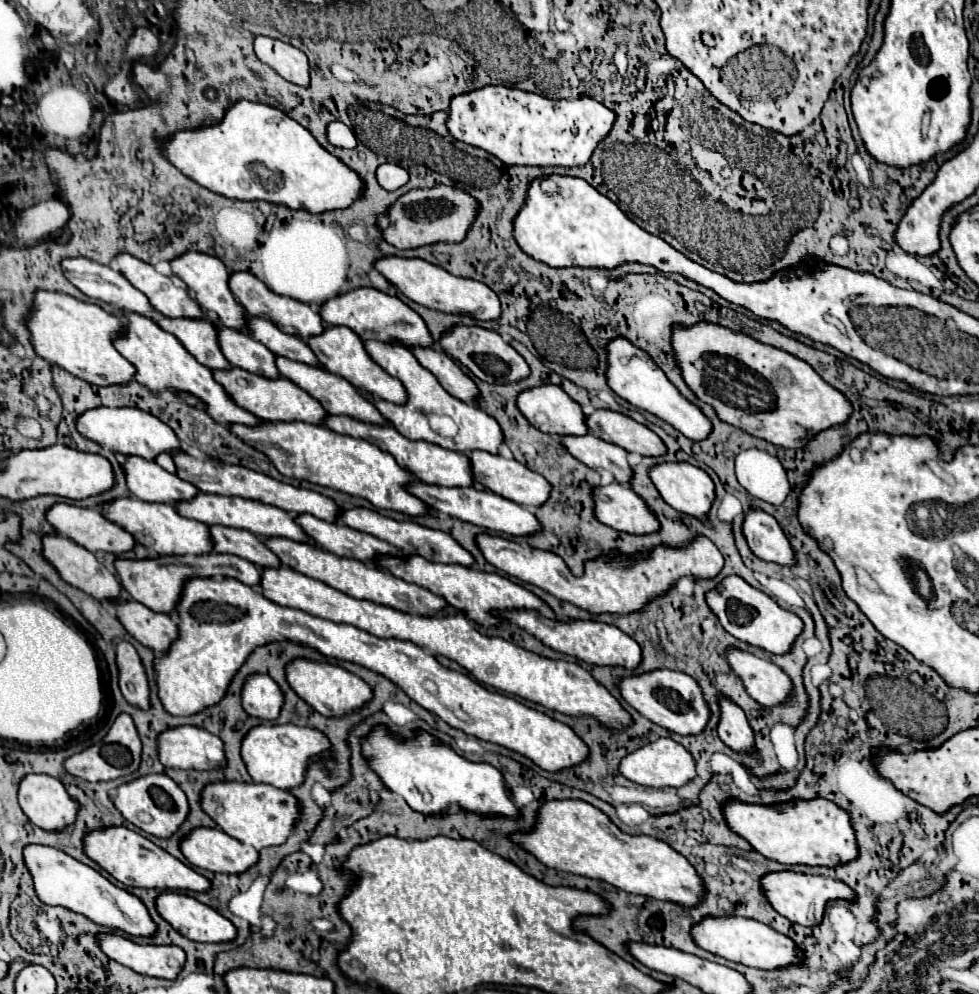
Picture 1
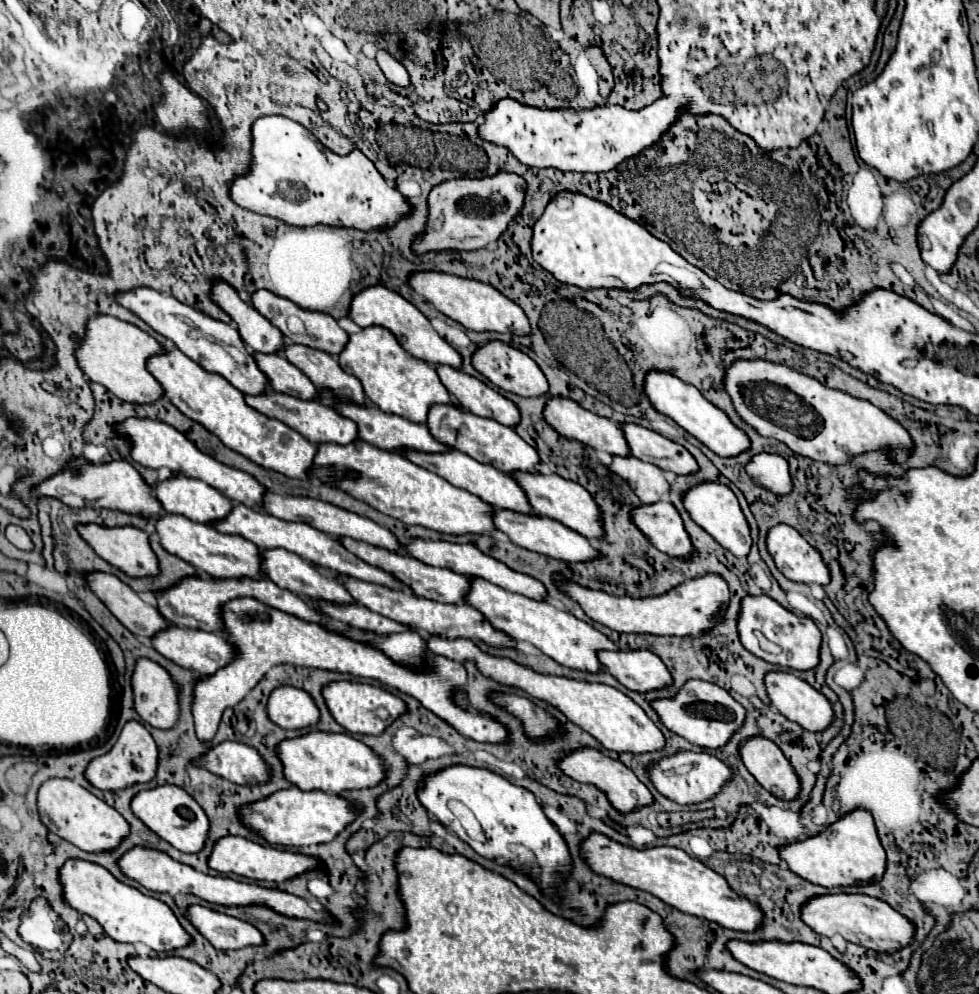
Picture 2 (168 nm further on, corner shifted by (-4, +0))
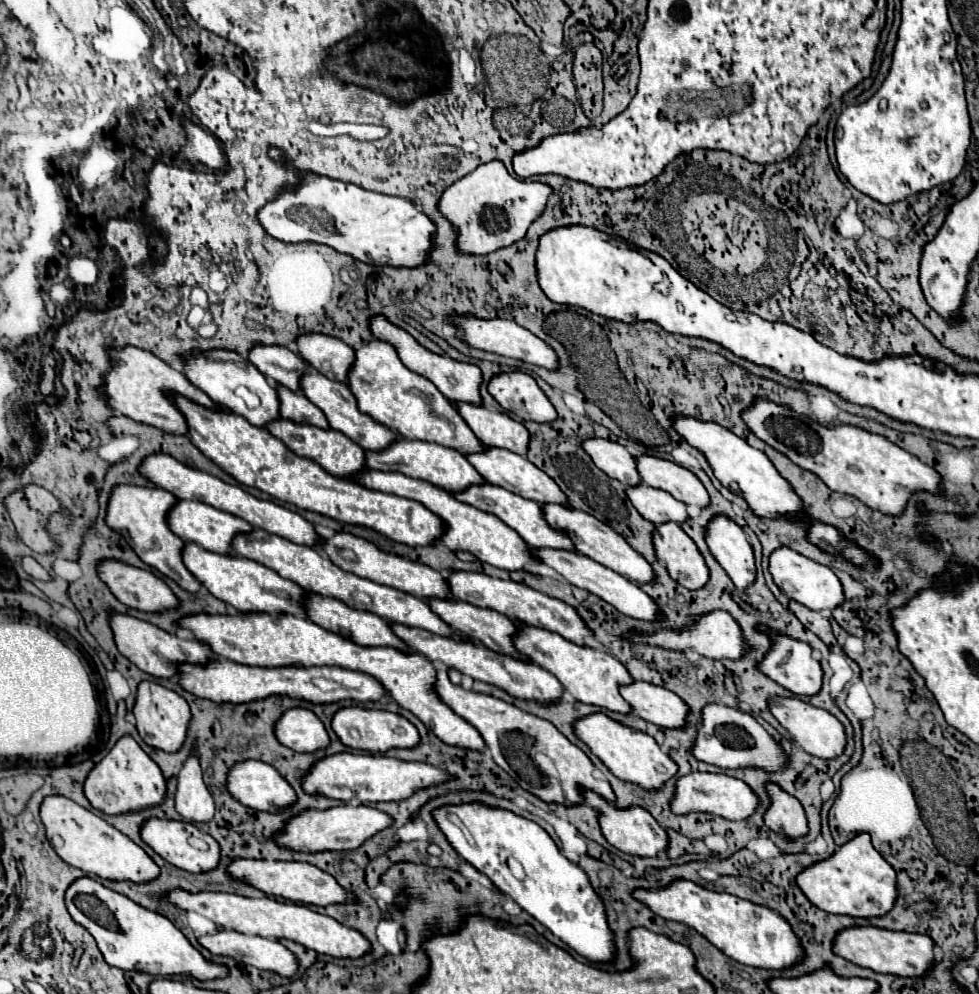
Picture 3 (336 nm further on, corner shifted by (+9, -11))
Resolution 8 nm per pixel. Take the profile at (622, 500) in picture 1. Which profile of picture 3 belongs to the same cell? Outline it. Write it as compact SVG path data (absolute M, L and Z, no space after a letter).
M667 521L653 529L653 549L673 581L687 589L699 589L707 583L709 569L695 543L683 533L679 523Z

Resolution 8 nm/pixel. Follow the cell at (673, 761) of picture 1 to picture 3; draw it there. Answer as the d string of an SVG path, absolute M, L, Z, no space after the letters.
M689 773L677 779L675 783L675 795L669 803L671 813L675 815L687 815L687 813L711 813L711 815L719 815L725 819L733 819L733 821L741 821L747 819L755 807L757 807L759 799L757 795L739 779L729 777L729 775L719 775L719 773Z

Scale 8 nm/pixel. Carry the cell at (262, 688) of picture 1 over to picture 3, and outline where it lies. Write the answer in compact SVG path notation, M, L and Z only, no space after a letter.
M291 707L275 721L275 737L281 745L311 753L329 745L329 735L323 723L307 707Z

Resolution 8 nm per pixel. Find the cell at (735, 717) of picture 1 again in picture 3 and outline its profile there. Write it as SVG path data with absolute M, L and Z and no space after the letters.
M767 781L765 789L771 799L763 815L765 825L775 833L783 833L789 837L803 837L807 833L807 819L801 803L773 781Z

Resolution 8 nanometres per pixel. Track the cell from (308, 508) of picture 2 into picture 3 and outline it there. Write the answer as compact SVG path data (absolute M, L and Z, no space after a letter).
M335 533L333 537L329 539L321 539L317 543L317 547L335 563L339 565L341 569L345 571L351 571L359 577L365 577L365 579L371 579L371 581L377 581L377 583L383 583L383 585L389 585L389 587L395 587L395 589L401 589L405 593L411 593L415 597L421 597L421 599L427 599L427 597L449 597L449 589L447 589L447 583L443 579L443 575L439 575L435 569L423 565L423 563L417 563L417 561L411 561L407 557L401 557L401 555L393 555L393 553L385 553L381 551L375 543L363 539L363 537L357 537L357 535L351 535L351 533Z

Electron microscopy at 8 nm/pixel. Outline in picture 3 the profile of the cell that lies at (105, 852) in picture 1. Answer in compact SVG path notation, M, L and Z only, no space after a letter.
M175 887L167 891L165 895L167 903L183 909L183 911L195 911L213 923L233 929L245 935L259 935L259 937L269 937L269 939L291 939L297 941L309 949L315 949L319 953L331 955L331 957L361 957L365 951L371 949L371 943L355 929L341 925L339 921L311 911L307 905L297 905L289 901L277 901L273 897L241 897L235 893L215 893L215 891L203 891L203 893L191 893L181 887Z

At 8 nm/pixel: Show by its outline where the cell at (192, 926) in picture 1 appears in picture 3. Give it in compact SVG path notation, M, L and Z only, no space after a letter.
M219 931L215 935L199 937L199 943L211 955L233 957L245 965L275 971L283 977L291 977L297 971L295 955L275 939L243 935L237 931Z

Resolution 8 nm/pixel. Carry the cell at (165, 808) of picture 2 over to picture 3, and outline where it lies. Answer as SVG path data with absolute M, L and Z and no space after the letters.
M151 817L143 821L141 825L141 839L155 851L159 853L167 863L189 871L189 873L201 873L217 867L219 861L219 843L209 837L205 831L199 831L193 823L189 821L175 821L175 819L157 819Z

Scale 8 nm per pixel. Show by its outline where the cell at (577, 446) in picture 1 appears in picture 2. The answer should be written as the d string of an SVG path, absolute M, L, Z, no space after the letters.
M614 456L610 470L618 476L622 476L638 494L638 498L644 504L658 502L664 494L668 494L670 486L664 476L664 472L648 462L642 462L638 458L620 458Z

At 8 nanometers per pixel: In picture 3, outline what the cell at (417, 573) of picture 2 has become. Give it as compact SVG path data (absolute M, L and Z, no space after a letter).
M431 597L427 603L429 603L431 611L433 611L435 615L439 615L453 631L463 633L463 635L467 635L467 637L473 637L473 641L483 643L483 645L489 647L491 651L519 657L519 653L515 651L513 641L511 641L511 635L513 635L517 629L515 629L515 625L513 625L513 621L507 619L505 615L501 615L501 613L497 613L497 611L493 611L493 609L483 609L483 607L471 605L471 603L461 601L461 599L455 599L455 597L443 597L443 599Z

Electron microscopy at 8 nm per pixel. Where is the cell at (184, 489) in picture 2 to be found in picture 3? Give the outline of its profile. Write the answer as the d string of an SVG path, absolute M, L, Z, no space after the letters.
M179 499L167 513L167 525L183 541L193 541L193 543L201 545L203 549L215 551L215 553L231 553L231 541L233 541L235 533L247 533L253 529L247 521L243 521L231 513L219 511L211 505L203 505L201 501L195 501L195 499L189 499L189 501Z

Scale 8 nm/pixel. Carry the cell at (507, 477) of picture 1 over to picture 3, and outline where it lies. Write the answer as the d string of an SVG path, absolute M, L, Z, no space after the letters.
M543 503L541 505L541 513L545 517L545 521L549 523L551 529L557 529L557 531L563 531L571 537L575 549L587 557L591 557L593 561L613 569L615 573L619 575L625 575L625 577L631 577L639 583L647 583L653 579L653 569L651 565L647 565L647 561L643 557L639 557L639 553L635 553L635 549L631 549L627 545L627 541L623 541L623 537L619 537L619 533L615 533L609 525L601 523L599 519L595 519L593 515L585 513L585 511L579 511L575 507L565 507L565 505L559 505L559 503Z

